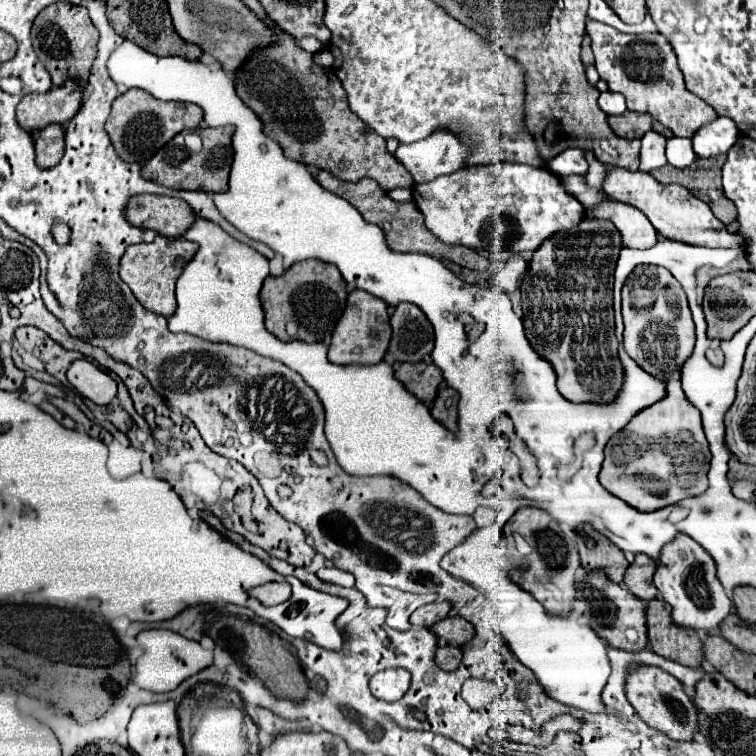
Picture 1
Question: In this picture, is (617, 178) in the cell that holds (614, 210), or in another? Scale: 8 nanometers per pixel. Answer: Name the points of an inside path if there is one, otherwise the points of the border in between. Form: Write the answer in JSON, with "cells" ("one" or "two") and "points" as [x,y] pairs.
{"cells":"two","points":[[607,198],[637,207],[648,218],[648,221],[650,221],[659,236]]}

